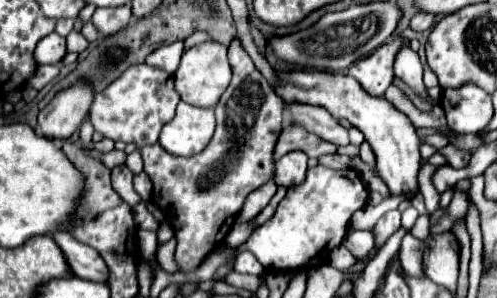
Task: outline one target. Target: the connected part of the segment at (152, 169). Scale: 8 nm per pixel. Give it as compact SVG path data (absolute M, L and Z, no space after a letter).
M237 38L229 46L229 64L231 64L233 78L231 78L229 88L223 92L221 100L215 106L217 128L209 146L203 152L191 158L175 158L173 154L167 154L165 150L161 150L159 144L141 148L141 156L145 164L143 172L151 178L151 184L153 184L151 200L167 216L167 220L173 226L175 240L177 240L175 258L183 272L195 270L211 250L223 244L225 240L223 236L227 236L229 230L233 228L235 224L233 220L237 218L247 194L261 188L273 176L273 150L283 130L283 106L285 104L275 94L271 84L263 78L263 74L255 68L253 60L245 54Z

